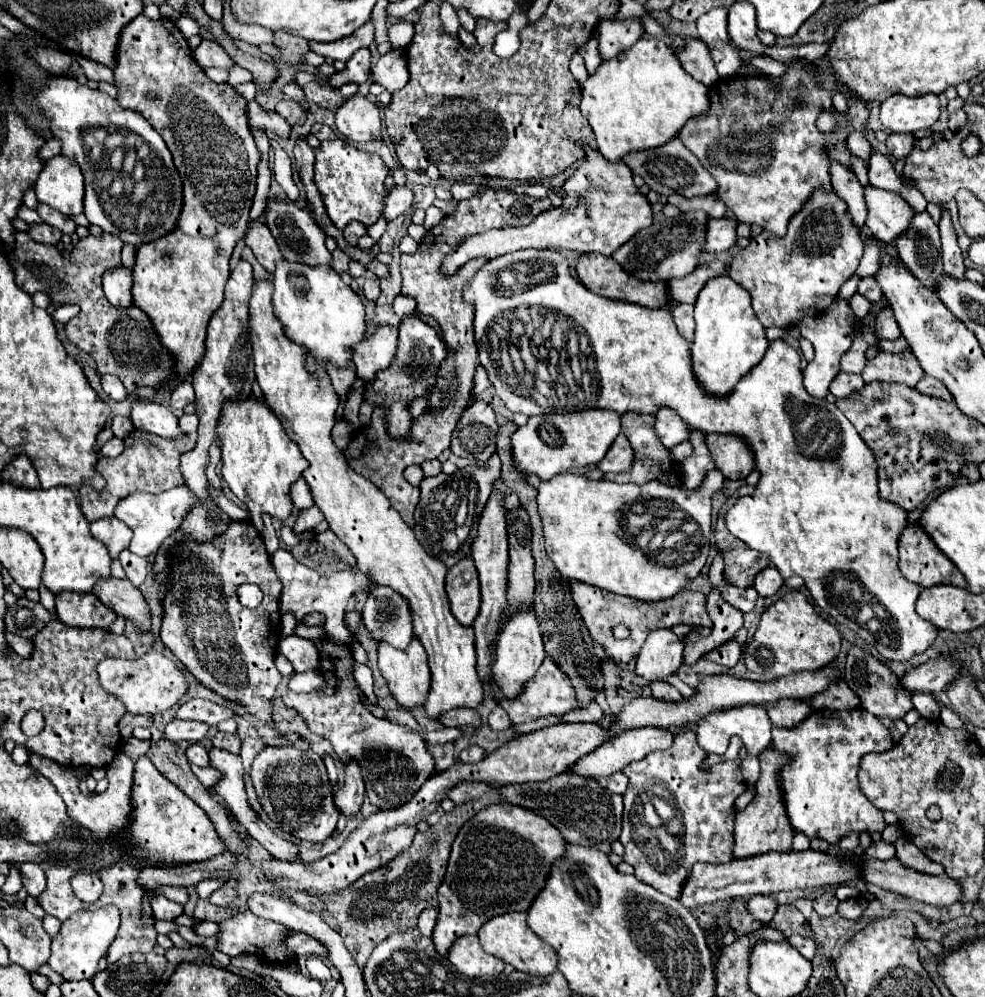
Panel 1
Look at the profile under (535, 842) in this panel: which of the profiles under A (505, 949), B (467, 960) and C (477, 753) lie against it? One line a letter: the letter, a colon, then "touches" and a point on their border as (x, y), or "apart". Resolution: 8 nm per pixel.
A: touches (498, 915)
B: touches (457, 938)
C: apart

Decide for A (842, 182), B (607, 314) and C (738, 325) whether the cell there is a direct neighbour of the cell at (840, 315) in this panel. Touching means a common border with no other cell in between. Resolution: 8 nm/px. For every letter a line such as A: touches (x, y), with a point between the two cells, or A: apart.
A: apart
B: touches (807, 390)
C: apart

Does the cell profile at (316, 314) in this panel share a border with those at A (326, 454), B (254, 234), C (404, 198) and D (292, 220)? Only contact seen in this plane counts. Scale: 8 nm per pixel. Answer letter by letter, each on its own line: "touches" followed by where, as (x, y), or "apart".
A: touches (285, 331)
B: touches (275, 264)
C: apart
D: touches (306, 263)

